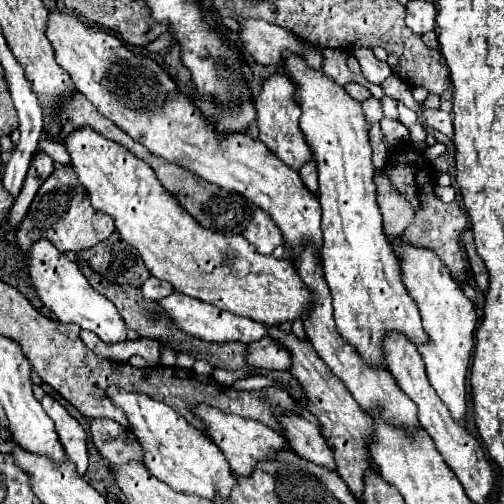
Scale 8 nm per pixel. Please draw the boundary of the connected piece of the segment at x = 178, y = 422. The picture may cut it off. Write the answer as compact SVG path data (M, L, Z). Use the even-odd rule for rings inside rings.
M109 388L109 398L127 414L129 426L145 450L145 466L153 476L157 476L161 482L169 484L177 492L195 494L211 502L215 502L215 496L219 492L221 500L229 500L233 486L237 486L237 478L225 454L207 434L193 428L181 414L173 412L173 408L169 408L167 404L151 400L145 394Z

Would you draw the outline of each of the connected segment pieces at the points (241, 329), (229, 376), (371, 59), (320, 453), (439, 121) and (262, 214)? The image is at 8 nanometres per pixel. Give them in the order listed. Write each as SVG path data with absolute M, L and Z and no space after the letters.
M173 292L167 298L159 300L159 306L177 328L181 328L183 332L193 334L201 340L207 340L207 342L245 342L245 344L251 344L251 342L257 342L257 340L267 336L267 326L265 324L241 318L233 312L221 310L221 308L209 304L209 302L201 302L197 298L185 296L181 292Z
M215 368L211 376L217 380L217 384L221 384L221 386L231 386L231 382L233 382L233 380L243 378L243 376L247 376L247 374L245 374L245 372L227 372L227 370Z
M357 48L355 50L355 58L361 64L363 76L371 82L371 84L383 84L383 80L391 74L391 68L387 66L387 62L381 62L375 58L375 54L369 48Z
M279 416L279 420L281 426L287 430L285 438L299 456L333 472L337 470L335 454L327 440L323 438L315 420L307 416Z
M425 110L425 122L431 128L445 134L447 138L453 138L453 120L447 112L443 112L443 110Z
M255 210L253 222L245 228L243 236L261 252L261 254L271 254L277 246L283 244L281 230L273 222L273 218L265 210Z

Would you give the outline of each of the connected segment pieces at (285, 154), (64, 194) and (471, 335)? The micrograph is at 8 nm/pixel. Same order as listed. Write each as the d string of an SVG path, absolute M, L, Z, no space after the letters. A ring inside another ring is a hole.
M275 72L273 76L269 76L263 86L261 92L257 96L257 126L259 126L259 140L279 158L283 160L287 166L291 166L293 170L299 170L301 164L305 164L305 160L309 160L311 156L311 148L305 142L305 136L299 128L299 118L301 118L301 106L295 98L297 94L297 84L283 72Z
M65 166L61 170L55 170L45 180L45 184L41 184L37 196L29 206L29 212L19 224L15 240L19 242L17 248L21 256L25 256L25 252L29 252L33 242L39 240L41 236L47 236L47 240L51 240L61 252L79 252L93 248L95 244L109 238L113 232L115 232L113 218L103 212L97 212L91 206L85 188L77 180L77 174L73 172L71 166Z
M401 240L401 248L395 248L395 254L401 260L403 282L409 288L413 300L419 306L423 328L427 330L431 342L421 346L419 352L427 366L427 378L435 388L437 396L445 402L455 422L463 424L467 418L467 368L471 362L471 352L475 346L475 326L477 314L473 302L463 294L461 286L451 278L449 268L439 260L437 254L415 248Z

